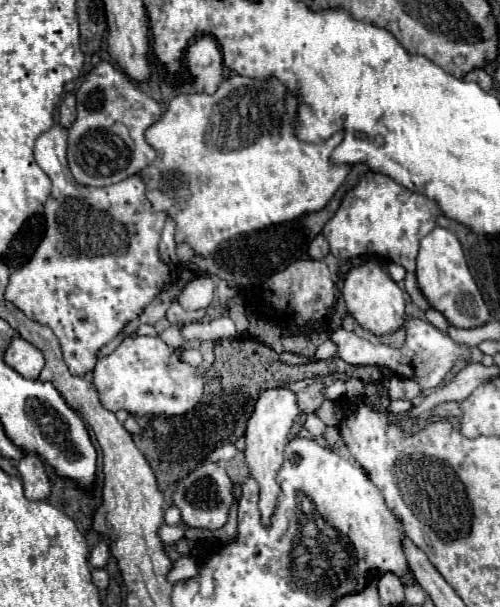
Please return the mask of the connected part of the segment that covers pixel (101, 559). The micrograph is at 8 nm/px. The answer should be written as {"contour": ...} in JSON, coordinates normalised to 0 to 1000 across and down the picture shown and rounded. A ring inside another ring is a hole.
{"contour":[[[198,893],[186,906],[182,906],[182,916],[178,916],[178,926],[186,936],[206,936],[218,923],[218,900],[210,893]]]}

